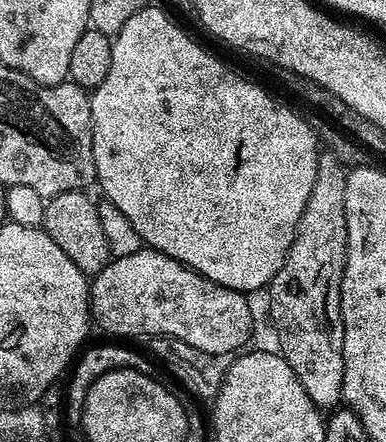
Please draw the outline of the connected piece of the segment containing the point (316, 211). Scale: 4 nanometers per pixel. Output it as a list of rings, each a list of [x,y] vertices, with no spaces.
[[[330,150],[317,157],[315,184],[291,250],[267,286],[269,316],[284,358],[314,405],[334,409],[343,398],[341,282],[346,260],[346,166]]]

